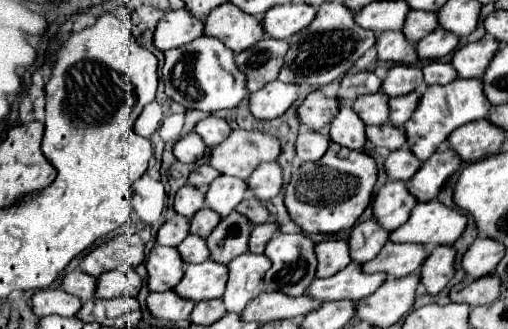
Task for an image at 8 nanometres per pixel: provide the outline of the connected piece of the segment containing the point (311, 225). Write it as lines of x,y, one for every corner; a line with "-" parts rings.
329,145
327,153
317,163
303,163
293,175
285,191
285,207
289,217
303,233
337,233
343,229
351,229
355,221
361,217
365,207
371,203
371,193
377,181
377,165
375,159
361,151
349,151
345,159
339,157
339,147

